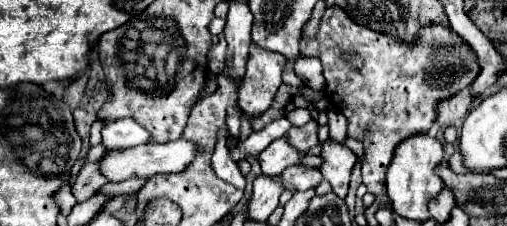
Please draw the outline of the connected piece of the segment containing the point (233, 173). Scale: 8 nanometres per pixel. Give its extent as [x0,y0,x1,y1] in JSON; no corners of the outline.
[211,128,245,190]

